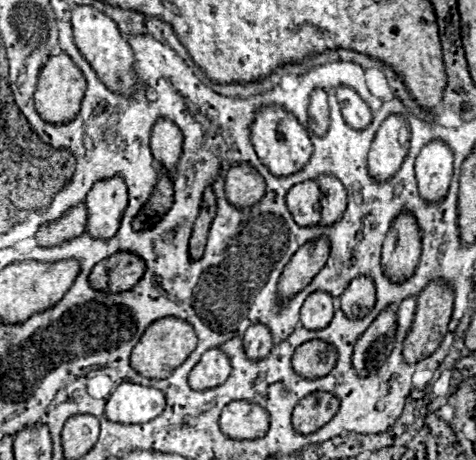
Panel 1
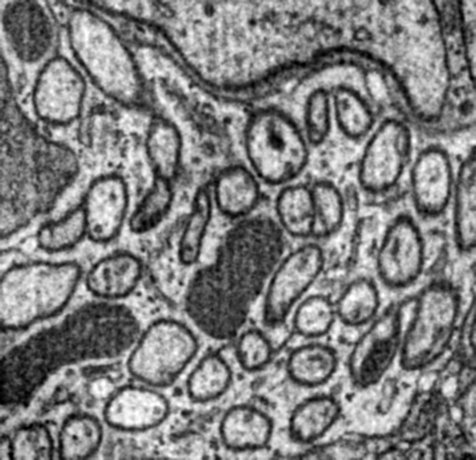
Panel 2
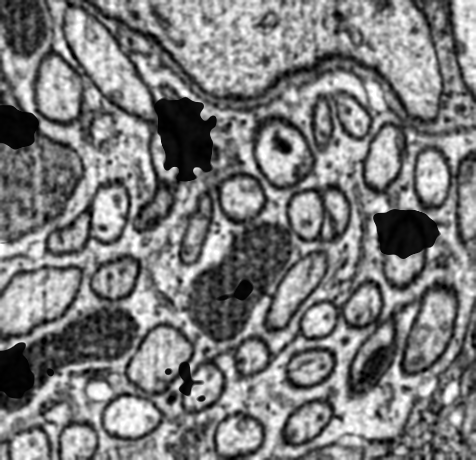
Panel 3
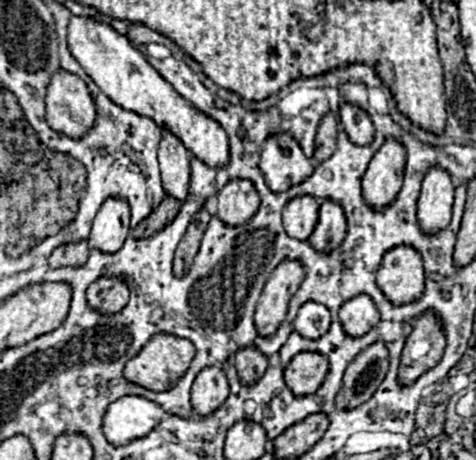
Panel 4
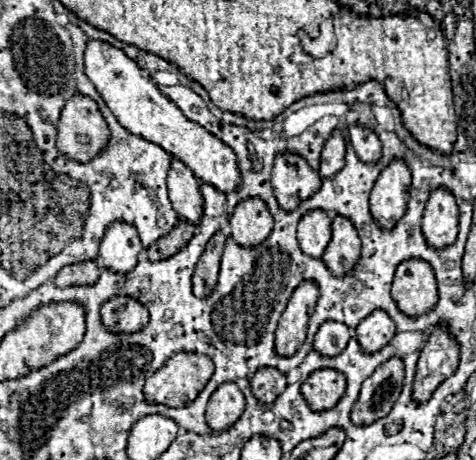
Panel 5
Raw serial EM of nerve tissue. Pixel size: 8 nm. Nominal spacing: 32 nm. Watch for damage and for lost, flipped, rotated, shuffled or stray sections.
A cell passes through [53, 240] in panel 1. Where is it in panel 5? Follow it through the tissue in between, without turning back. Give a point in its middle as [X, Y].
[88, 272]

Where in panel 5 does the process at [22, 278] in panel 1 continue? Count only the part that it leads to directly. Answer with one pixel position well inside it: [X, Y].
[51, 330]

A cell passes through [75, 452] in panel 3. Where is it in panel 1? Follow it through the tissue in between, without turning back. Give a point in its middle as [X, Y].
[80, 433]

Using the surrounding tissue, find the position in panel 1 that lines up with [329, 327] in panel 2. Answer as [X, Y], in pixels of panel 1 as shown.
[330, 324]

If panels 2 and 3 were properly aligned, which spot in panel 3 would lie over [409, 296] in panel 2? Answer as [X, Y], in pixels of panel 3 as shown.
[414, 291]

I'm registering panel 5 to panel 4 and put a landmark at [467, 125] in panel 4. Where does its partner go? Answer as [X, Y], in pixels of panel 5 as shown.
[475, 140]

